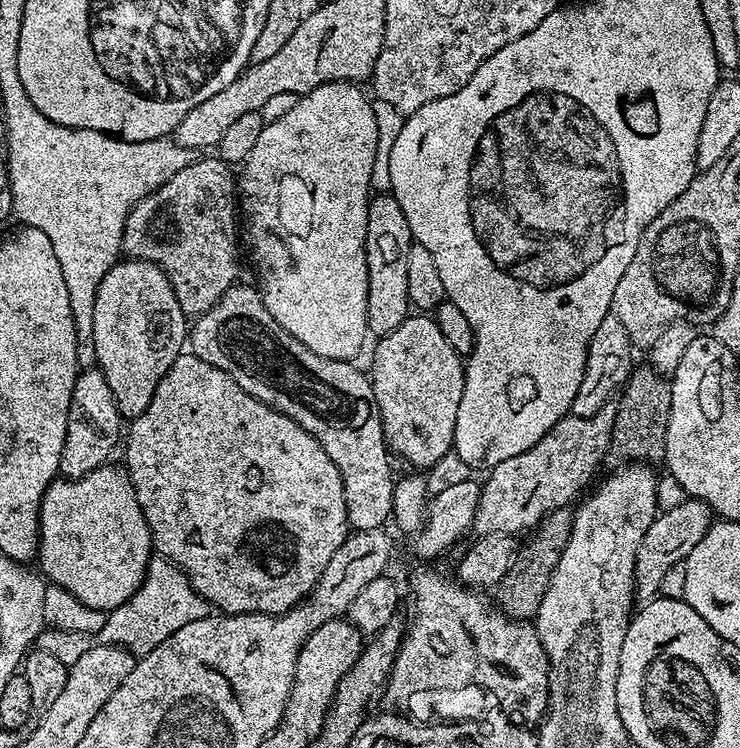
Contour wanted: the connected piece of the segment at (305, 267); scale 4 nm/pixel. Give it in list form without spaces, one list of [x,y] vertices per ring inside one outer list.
[[[343,80],[342,82],[330,82],[318,86],[314,90],[303,93],[294,102],[294,106],[287,114],[282,114],[274,122],[265,124],[261,136],[254,150],[250,150],[247,160],[242,165],[242,171],[238,176],[238,212],[242,217],[242,228],[246,233],[246,248],[252,251],[252,260],[256,263],[256,276],[260,279],[258,291],[264,300],[266,310],[274,314],[274,322],[282,326],[302,346],[314,350],[314,354],[322,354],[322,358],[334,358],[335,360],[355,361],[356,355],[364,348],[364,339],[369,339],[368,319],[366,318],[366,294],[368,293],[368,271],[366,270],[366,254],[364,243],[366,242],[366,218],[368,217],[368,202],[373,191],[372,171],[376,161],[378,150],[378,118],[374,118],[372,100],[363,92],[361,85],[356,82]]]

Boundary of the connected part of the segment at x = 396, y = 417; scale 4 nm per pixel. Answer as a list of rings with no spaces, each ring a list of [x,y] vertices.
[[[428,314],[408,315],[402,326],[398,326],[398,330],[390,330],[390,334],[379,337],[375,343],[370,379],[380,417],[384,423],[384,440],[395,455],[397,452],[406,463],[416,467],[413,469],[432,468],[454,448],[458,402],[462,402],[464,389],[465,361],[456,353],[454,346],[446,342],[446,337],[442,335],[442,330],[438,330],[435,319]]]

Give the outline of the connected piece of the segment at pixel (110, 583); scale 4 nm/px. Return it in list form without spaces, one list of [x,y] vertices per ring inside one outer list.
[[[112,462],[103,464],[98,470],[94,470],[77,480],[69,480],[67,478],[53,480],[51,486],[45,490],[44,497],[40,503],[40,547],[38,549],[38,561],[40,560],[41,570],[45,572],[43,575],[53,585],[64,588],[79,602],[85,603],[86,606],[105,614],[111,612],[113,608],[125,604],[136,593],[138,586],[142,586],[148,564],[152,561],[154,555],[152,531],[142,514],[142,506],[138,506],[138,494],[134,494],[134,486],[132,485],[132,479],[128,476],[128,469],[124,466],[115,468],[114,464]]]

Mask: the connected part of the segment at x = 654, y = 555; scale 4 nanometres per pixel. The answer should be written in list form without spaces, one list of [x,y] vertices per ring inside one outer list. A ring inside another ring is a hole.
[[[685,498],[682,506],[674,506],[674,510],[669,512],[661,511],[657,515],[656,521],[642,534],[642,546],[638,546],[636,555],[636,575],[635,599],[640,602],[657,599],[660,596],[662,578],[669,572],[670,566],[675,563],[684,563],[689,554],[706,538],[709,528],[714,523],[714,513],[707,504],[700,500]]]

